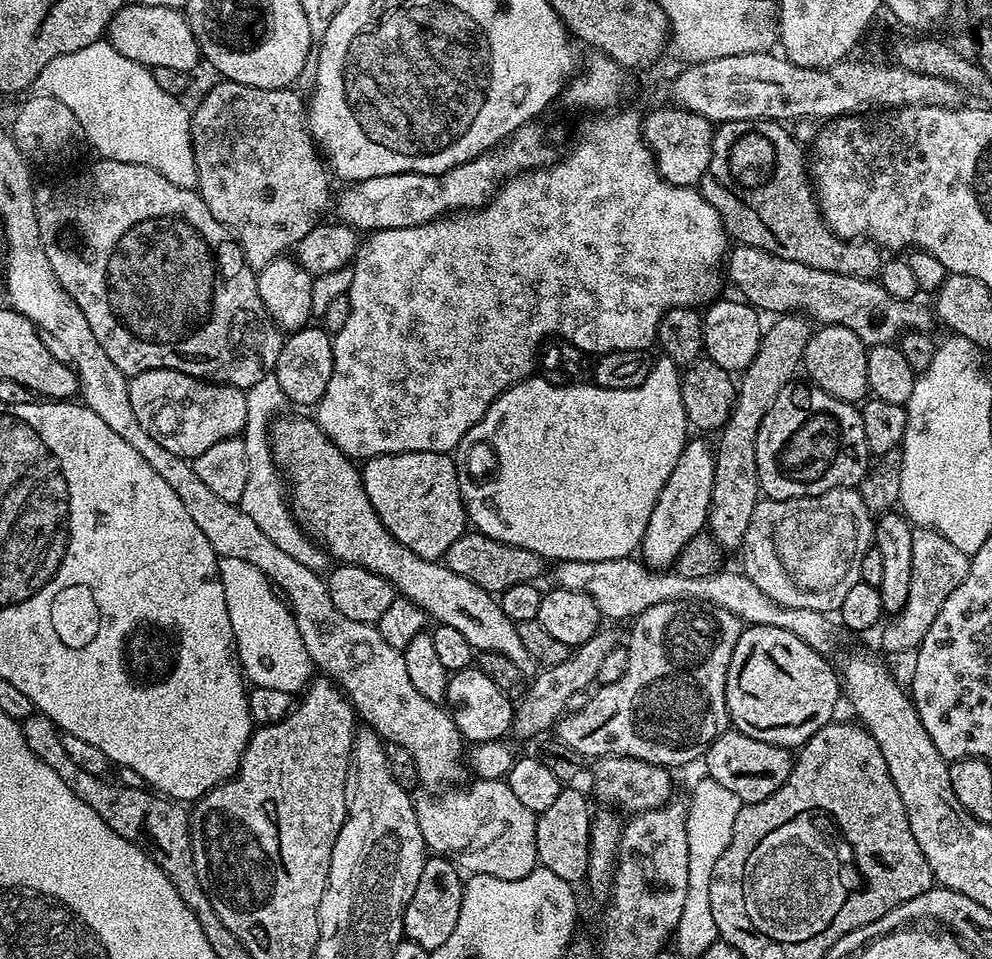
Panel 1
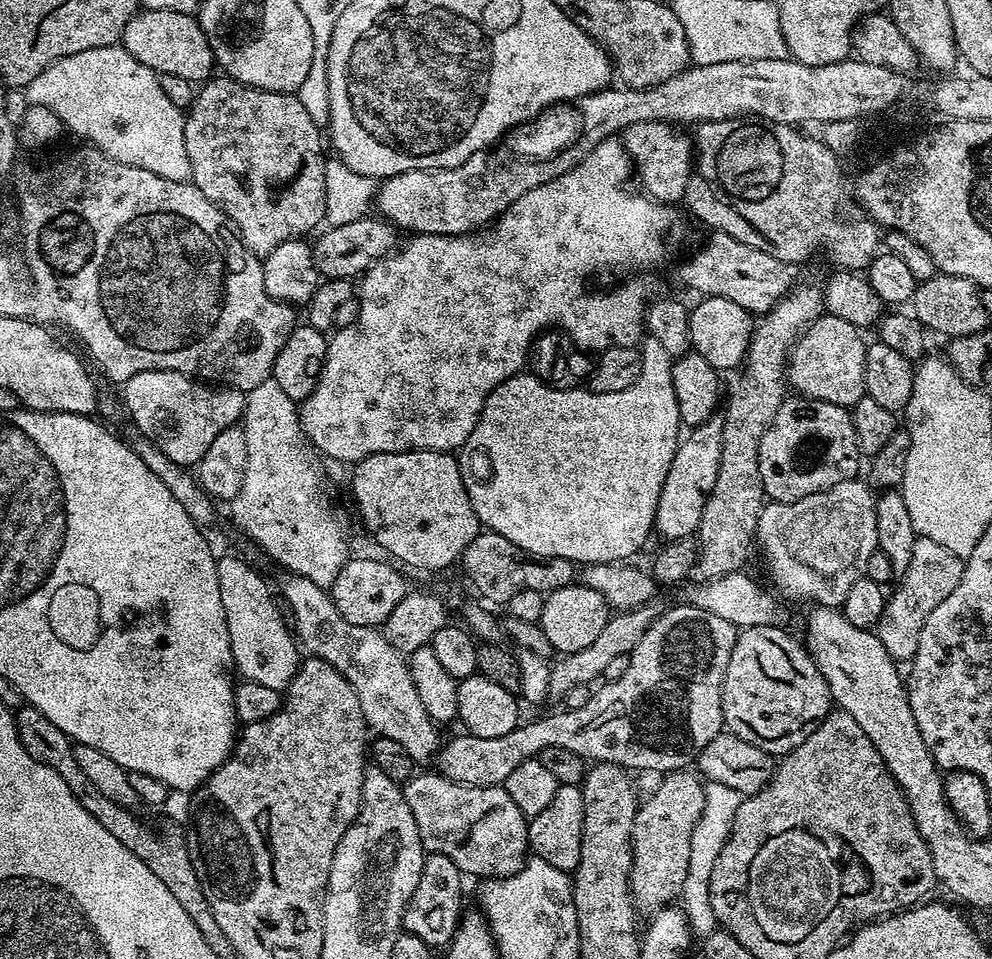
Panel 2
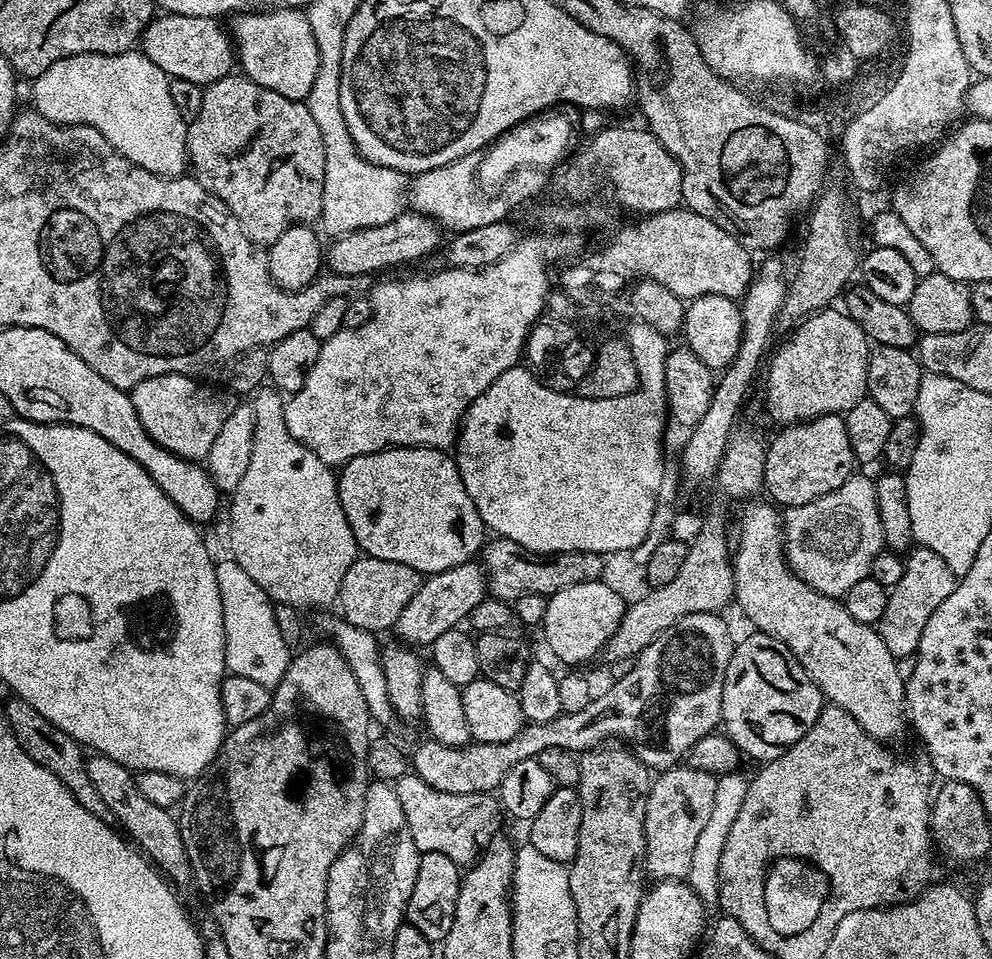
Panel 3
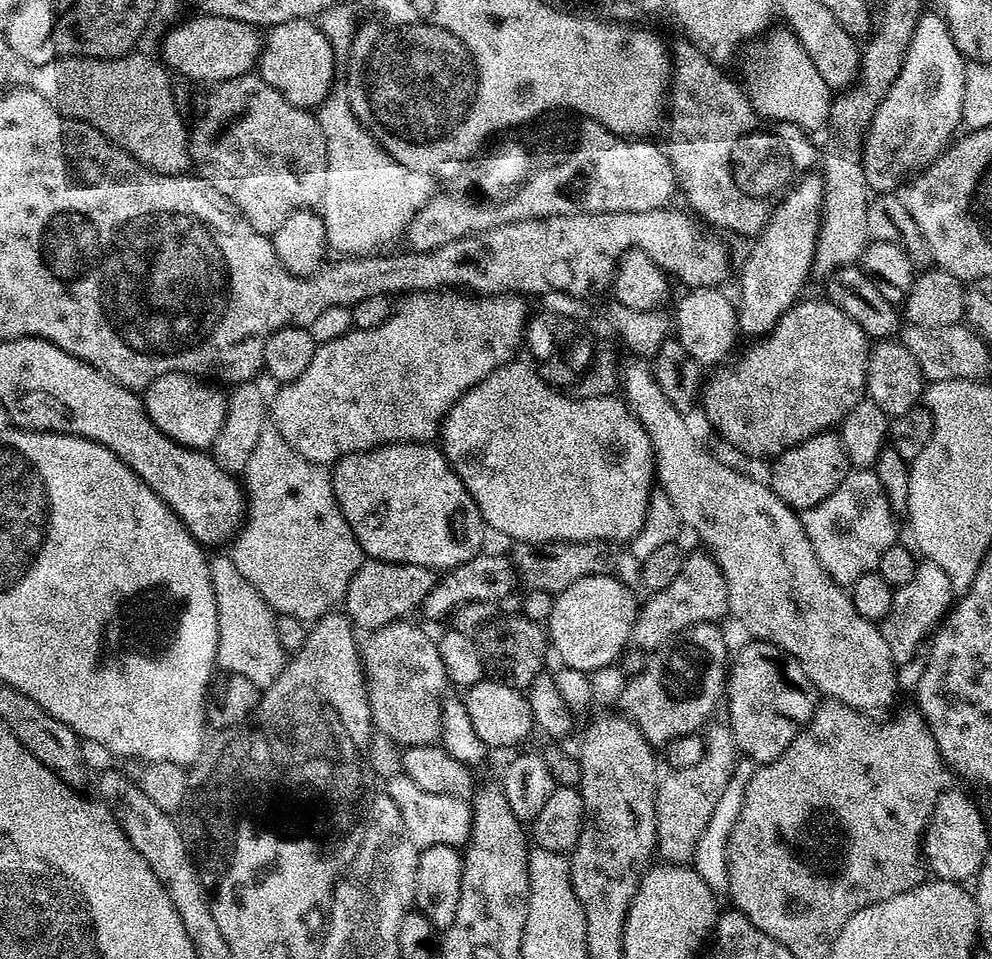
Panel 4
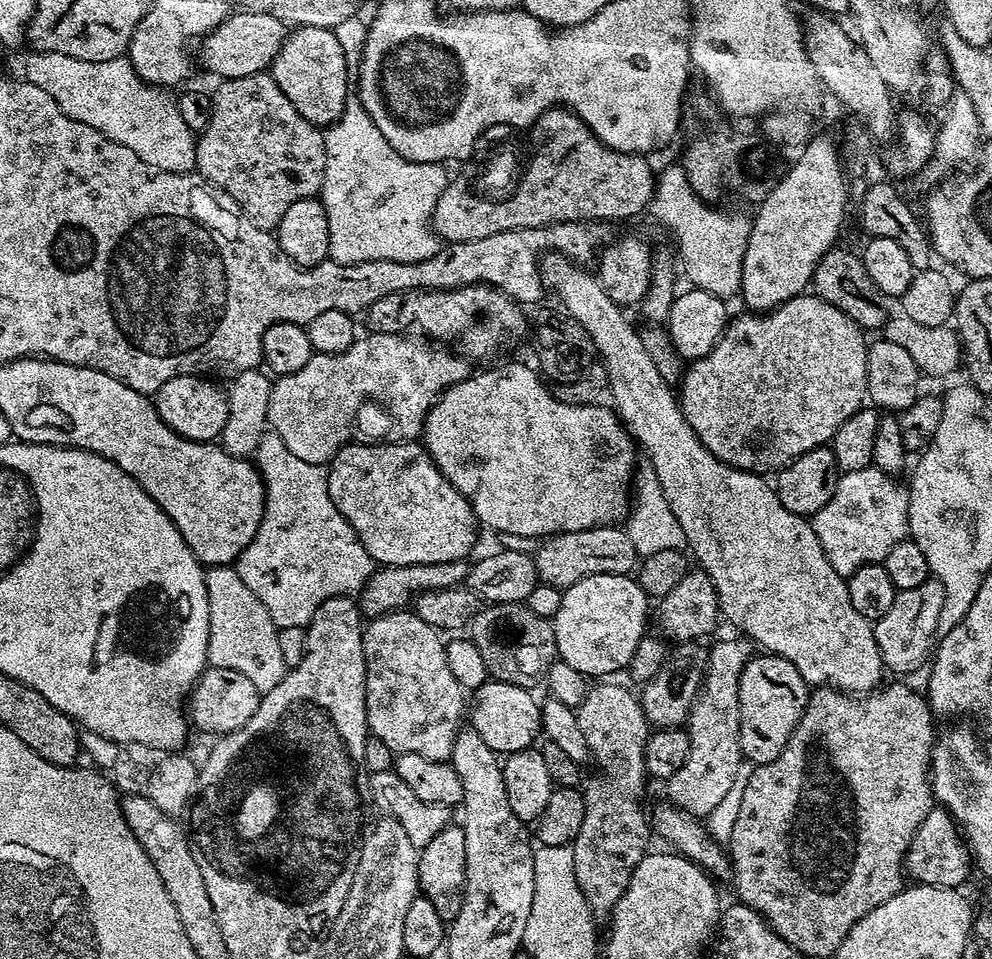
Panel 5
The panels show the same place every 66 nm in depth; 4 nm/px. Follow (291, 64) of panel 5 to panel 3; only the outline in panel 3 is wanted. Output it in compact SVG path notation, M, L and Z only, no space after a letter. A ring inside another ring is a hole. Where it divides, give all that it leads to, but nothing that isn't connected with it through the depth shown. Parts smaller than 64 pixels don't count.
M273 7L271 10L249 10L233 15L230 24L230 39L234 45L234 56L238 68L245 76L249 76L258 86L266 86L278 94L291 100L307 101L310 88L318 78L318 42L314 42L314 34L310 34L310 22L307 15L299 8Z

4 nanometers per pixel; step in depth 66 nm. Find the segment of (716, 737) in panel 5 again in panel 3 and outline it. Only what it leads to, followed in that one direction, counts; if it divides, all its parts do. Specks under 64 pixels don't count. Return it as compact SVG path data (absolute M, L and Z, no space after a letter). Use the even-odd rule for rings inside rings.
M687 766L663 769L653 779L652 789L646 802L646 846L648 852L644 855L644 863L653 881L684 880L690 870L690 862L694 859L694 845L702 835L702 829L710 819L710 810L714 810L714 792L717 777L711 772L694 770Z

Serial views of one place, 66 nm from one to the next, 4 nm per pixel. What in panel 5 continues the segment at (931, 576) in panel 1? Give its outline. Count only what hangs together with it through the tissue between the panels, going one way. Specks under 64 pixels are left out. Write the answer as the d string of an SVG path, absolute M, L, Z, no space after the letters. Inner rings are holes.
M935 578L922 582L922 586L914 586L914 590L897 591L894 606L890 606L890 611L875 621L872 629L884 659L884 667L889 673L907 674L929 663L934 652L934 641L938 636L943 605L942 582Z

